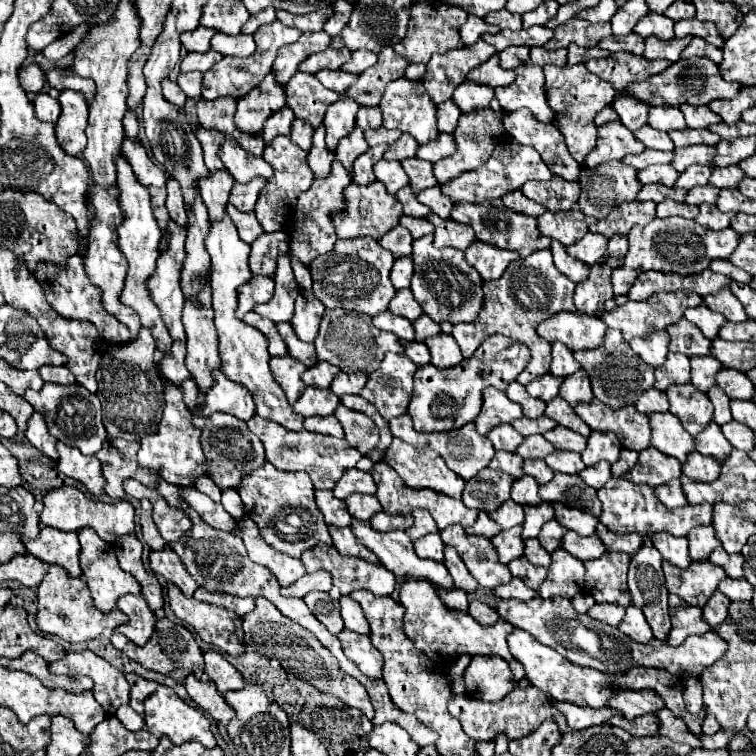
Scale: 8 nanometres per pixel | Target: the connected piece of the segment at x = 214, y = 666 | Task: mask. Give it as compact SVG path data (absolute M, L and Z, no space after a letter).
M206 651L204 663L206 663L206 675L216 683L220 693L236 691L236 689L244 687L242 675L220 653Z

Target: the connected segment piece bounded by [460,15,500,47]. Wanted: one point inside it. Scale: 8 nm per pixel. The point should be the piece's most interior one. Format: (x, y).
(473, 28)

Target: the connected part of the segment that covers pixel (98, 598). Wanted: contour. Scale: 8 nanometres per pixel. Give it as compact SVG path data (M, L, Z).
M80 529L78 533L78 539L80 539L80 545L82 545L82 551L80 551L80 565L82 565L82 579L86 581L90 593L92 593L92 599L94 599L94 605L96 609L100 609L102 613L110 613L116 609L116 601L122 597L122 595L140 595L140 585L138 581L130 575L130 573L124 573L116 561L116 555L112 553L112 545L104 545L104 541L100 541L100 537L96 537L96 533L92 533L92 529Z

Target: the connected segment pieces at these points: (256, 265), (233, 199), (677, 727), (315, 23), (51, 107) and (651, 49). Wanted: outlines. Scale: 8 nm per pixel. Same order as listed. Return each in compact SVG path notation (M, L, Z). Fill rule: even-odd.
M284 231L262 233L250 247L250 271L254 275L272 277L276 271L276 259L288 253L288 235Z
M256 177L248 183L234 183L228 203L232 203L236 209L240 209L244 213L250 213L250 211L254 211L254 205L258 201L258 193L264 185L266 185L264 177Z
M660 709L660 713L656 713L660 717L660 735L670 737L672 741L680 741L680 743L688 743L692 749L700 749L702 741L698 737L694 737L688 729L688 725L684 723L684 719L676 717L670 709Z
M332 7L320 9L316 13L308 13L308 15L292 15L292 13L286 13L286 11L276 11L276 17L284 25L296 27L300 31L322 31L328 17L332 17Z
M38 93L34 99L34 109L36 109L36 117L40 117L40 121L56 123L58 115L60 115L60 101L56 99L54 93Z
M648 37L644 41L646 49L642 53L644 59L654 61L654 59L668 59L668 61L678 61L682 49L688 45L688 41L692 41L692 37L684 37L684 39L672 39L672 41L656 41L656 37Z

